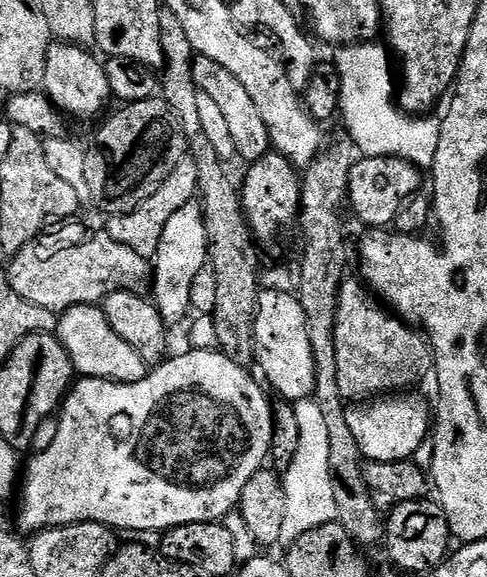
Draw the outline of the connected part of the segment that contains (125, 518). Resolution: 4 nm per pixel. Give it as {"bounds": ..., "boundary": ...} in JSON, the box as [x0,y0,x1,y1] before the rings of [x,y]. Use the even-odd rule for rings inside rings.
{"bounds":[19,348,259,535],"boundary":[[[192,348],[188,352],[156,364],[147,376],[137,383],[123,385],[120,381],[102,381],[99,377],[80,376],[79,382],[76,385],[74,382],[66,390],[57,409],[59,422],[55,425],[55,434],[52,435],[51,442],[28,463],[27,474],[24,472],[21,477],[23,502],[19,505],[19,525],[27,535],[34,535],[40,529],[55,529],[58,525],[76,525],[82,521],[92,521],[108,530],[136,529],[139,533],[151,533],[154,529],[166,531],[189,523],[218,522],[230,509],[232,512],[238,506],[245,477],[244,474],[235,473],[235,468],[247,449],[247,440],[250,439],[251,432],[259,425],[259,405],[255,402],[255,389],[251,386],[246,371],[238,365],[238,360],[210,349]]]}

